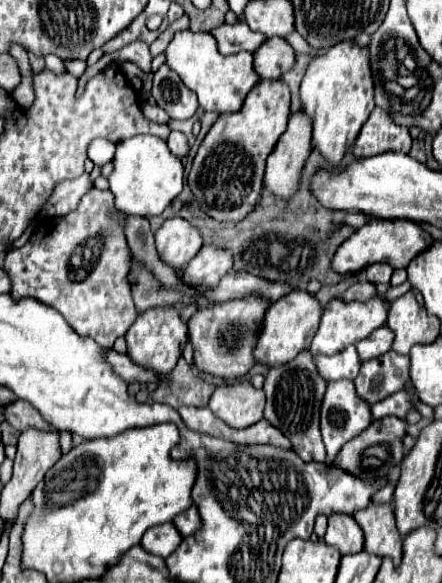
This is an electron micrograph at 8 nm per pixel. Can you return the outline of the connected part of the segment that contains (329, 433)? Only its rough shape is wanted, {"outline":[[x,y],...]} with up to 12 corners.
{"outline":[[351,380],[329,382],[321,402],[327,462],[371,424]]}

